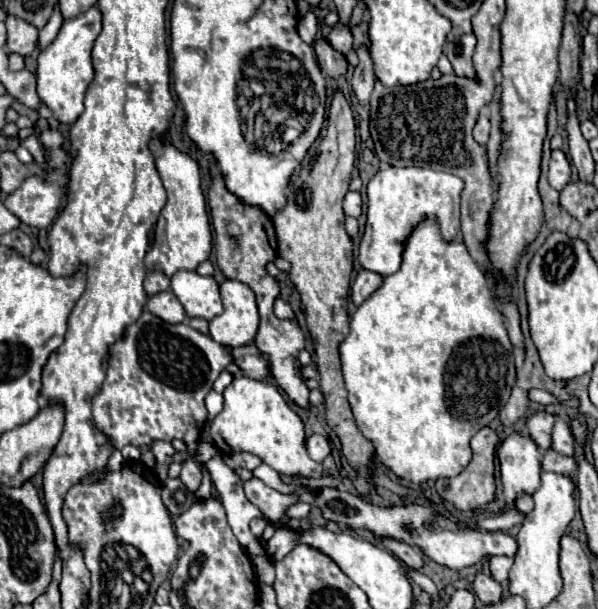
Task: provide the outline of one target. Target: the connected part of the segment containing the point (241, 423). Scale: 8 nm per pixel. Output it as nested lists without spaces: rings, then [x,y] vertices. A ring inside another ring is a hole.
[[[246,376],[234,378],[232,384],[224,390],[224,408],[212,420],[210,434],[214,446],[222,454],[250,452],[284,476],[302,476],[302,478],[322,476],[322,464],[314,462],[306,452],[302,420],[286,404],[282,394],[276,390],[276,382],[272,378],[264,382]]]

